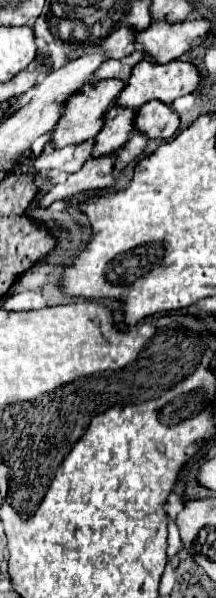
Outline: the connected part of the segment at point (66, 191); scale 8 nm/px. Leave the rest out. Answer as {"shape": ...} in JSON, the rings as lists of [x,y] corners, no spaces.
{"shape":[[[114,154],[110,156],[102,156],[102,158],[90,158],[86,160],[86,164],[70,174],[66,178],[66,182],[62,184],[54,184],[42,198],[40,198],[40,206],[50,206],[56,200],[64,200],[70,198],[82,190],[96,190],[96,188],[108,188],[114,184],[112,178],[112,162],[114,162]]]}

